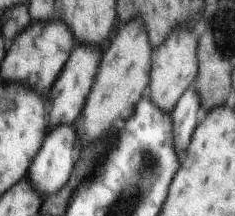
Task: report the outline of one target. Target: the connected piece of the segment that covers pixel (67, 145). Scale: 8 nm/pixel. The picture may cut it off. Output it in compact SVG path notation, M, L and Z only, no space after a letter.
M57 125L53 131L49 131L49 137L45 135L40 151L36 153L27 179L35 193L51 195L65 185L75 165L77 147L73 129L67 125Z

